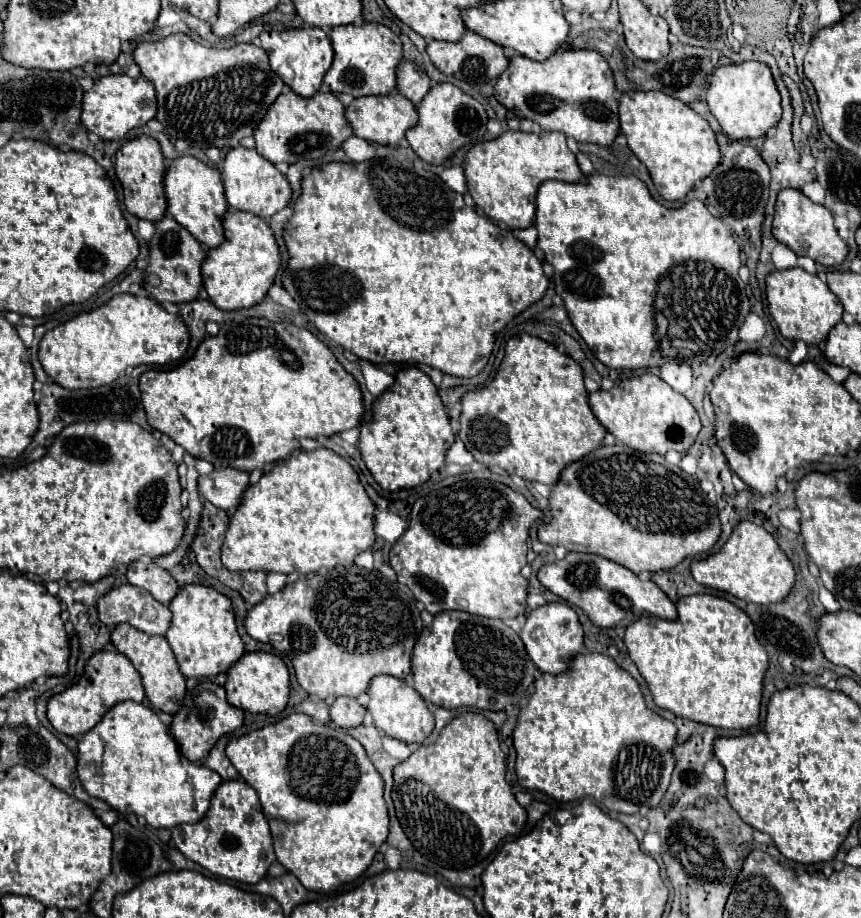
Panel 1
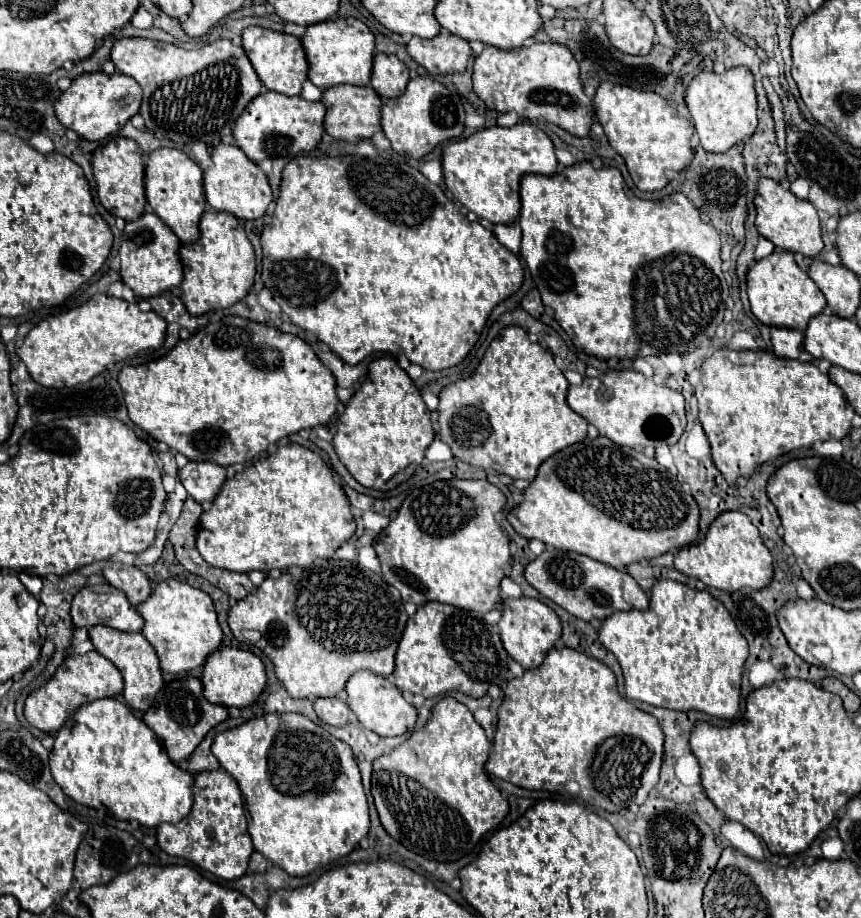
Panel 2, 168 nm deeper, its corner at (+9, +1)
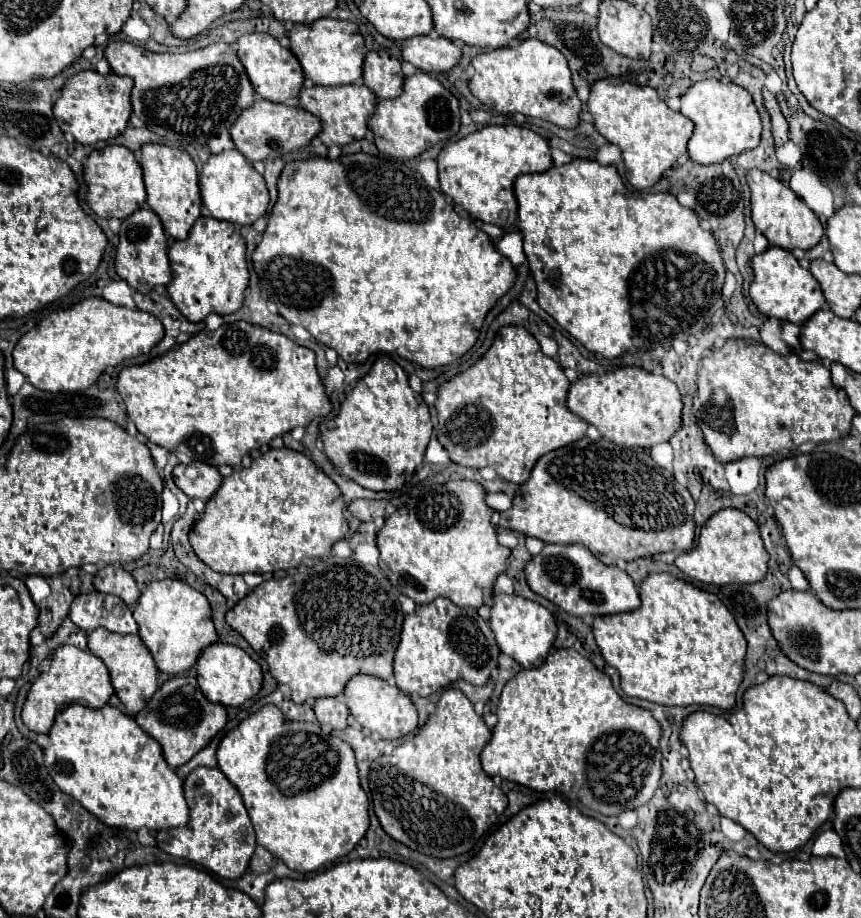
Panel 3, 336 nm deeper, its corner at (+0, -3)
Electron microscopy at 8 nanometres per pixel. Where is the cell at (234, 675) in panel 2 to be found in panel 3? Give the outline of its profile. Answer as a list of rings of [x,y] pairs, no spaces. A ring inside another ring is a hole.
[[[214,643],[210,647],[206,647],[196,663],[196,671],[198,671],[198,683],[202,693],[212,701],[212,703],[220,703],[224,707],[240,707],[242,703],[246,703],[248,699],[256,697],[262,689],[262,669],[260,665],[240,647],[236,645],[226,645],[226,643]]]

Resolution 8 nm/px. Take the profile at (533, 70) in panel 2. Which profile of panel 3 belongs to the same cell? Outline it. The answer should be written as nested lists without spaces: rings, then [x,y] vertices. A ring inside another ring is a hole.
[[[524,39],[518,45],[494,49],[472,59],[474,75],[470,77],[470,91],[482,105],[498,113],[524,113],[538,117],[564,129],[574,129],[580,123],[582,101],[576,95],[568,59],[552,45],[538,39]]]

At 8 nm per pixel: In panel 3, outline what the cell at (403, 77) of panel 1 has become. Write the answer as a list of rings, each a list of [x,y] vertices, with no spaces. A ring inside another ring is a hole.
[[[370,51],[364,61],[364,85],[370,87],[378,99],[394,99],[404,93],[402,61],[388,51]]]

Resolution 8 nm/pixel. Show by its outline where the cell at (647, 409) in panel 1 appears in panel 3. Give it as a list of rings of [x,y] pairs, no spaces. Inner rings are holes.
[[[622,367],[616,371],[604,373],[604,375],[582,375],[576,383],[572,383],[572,387],[568,391],[568,407],[584,421],[596,425],[608,441],[620,443],[622,447],[650,449],[658,443],[670,441],[674,437],[674,433],[678,433],[682,429],[684,403],[682,403],[682,395],[680,395],[678,387],[672,381],[668,381],[666,377],[648,373],[642,367]]]

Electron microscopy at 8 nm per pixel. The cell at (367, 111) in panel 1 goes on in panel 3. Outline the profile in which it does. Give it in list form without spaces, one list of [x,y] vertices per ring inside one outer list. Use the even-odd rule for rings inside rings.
[[[340,85],[340,87],[310,87],[300,91],[300,105],[322,121],[320,139],[326,147],[348,145],[352,139],[364,139],[368,133],[368,119],[374,115],[378,97],[364,85]]]

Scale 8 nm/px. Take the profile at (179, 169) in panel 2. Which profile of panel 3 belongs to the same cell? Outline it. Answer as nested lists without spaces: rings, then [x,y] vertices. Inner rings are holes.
[[[144,145],[142,147],[142,169],[144,169],[144,185],[146,185],[146,203],[154,213],[158,213],[164,231],[184,241],[196,223],[196,219],[202,215],[202,199],[198,189],[198,169],[192,157],[182,149],[170,149],[166,145]]]

